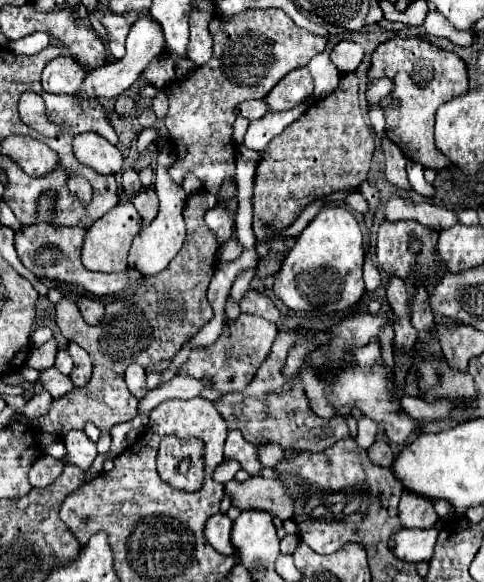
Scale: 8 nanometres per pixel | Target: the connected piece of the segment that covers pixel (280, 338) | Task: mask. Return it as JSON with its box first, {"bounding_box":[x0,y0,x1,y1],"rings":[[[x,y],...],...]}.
{"bounding_box":[213,331,349,453],"rings":[[[279,331],[269,357],[263,361],[263,365],[259,367],[259,373],[255,375],[255,381],[251,381],[251,385],[247,385],[243,393],[223,393],[221,399],[217,399],[213,405],[225,419],[227,431],[233,431],[233,429],[241,431],[245,441],[253,445],[273,443],[287,451],[295,449],[295,451],[319,453],[331,447],[333,443],[347,439],[349,429],[345,419],[341,417],[333,417],[331,421],[315,417],[315,413],[311,413],[309,409],[301,383],[297,379],[291,381],[283,377],[281,369],[285,365],[287,351],[291,349],[295,341],[297,341],[295,331]]]}

